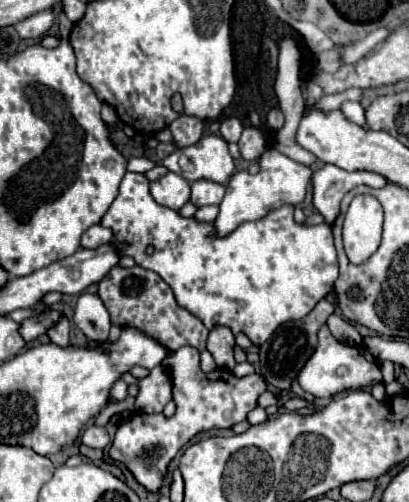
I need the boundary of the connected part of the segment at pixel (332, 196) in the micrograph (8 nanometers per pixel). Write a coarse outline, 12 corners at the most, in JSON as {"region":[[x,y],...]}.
{"region":[[324,164],[312,176],[314,206],[328,224],[344,194],[360,184],[384,188],[368,170],[346,172]]}

